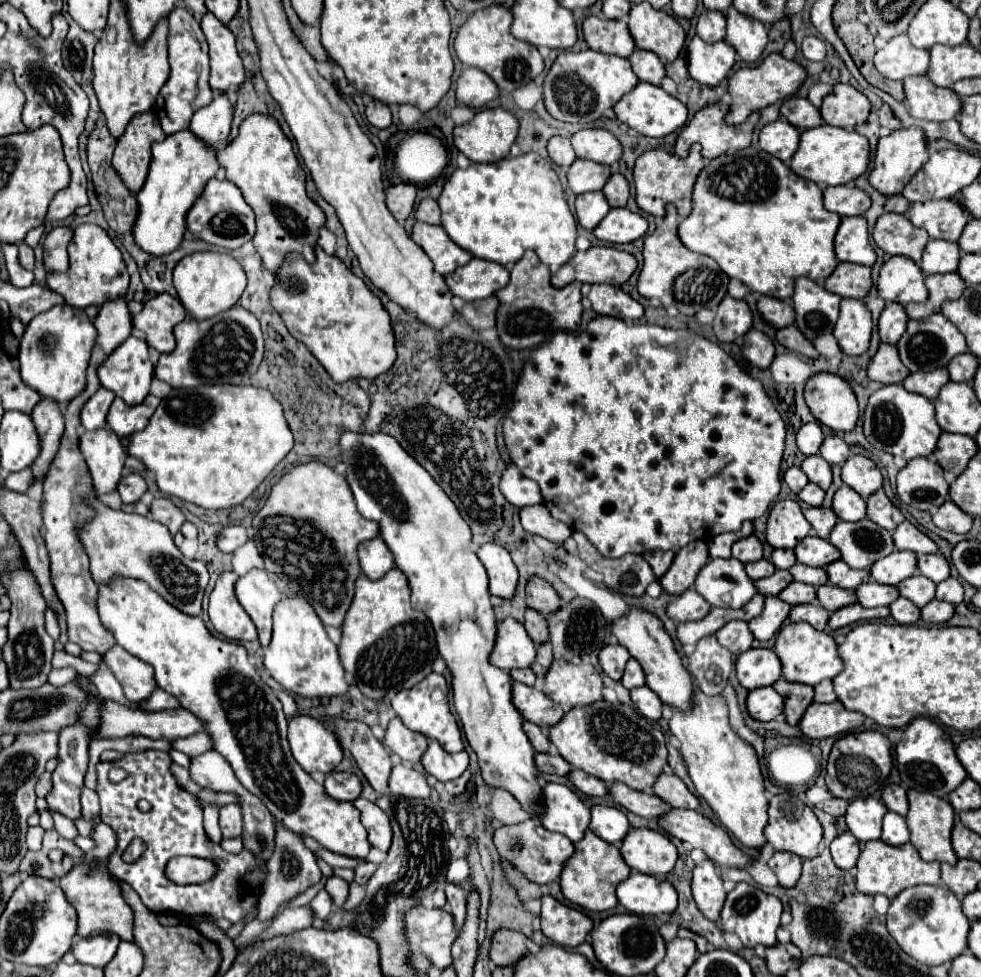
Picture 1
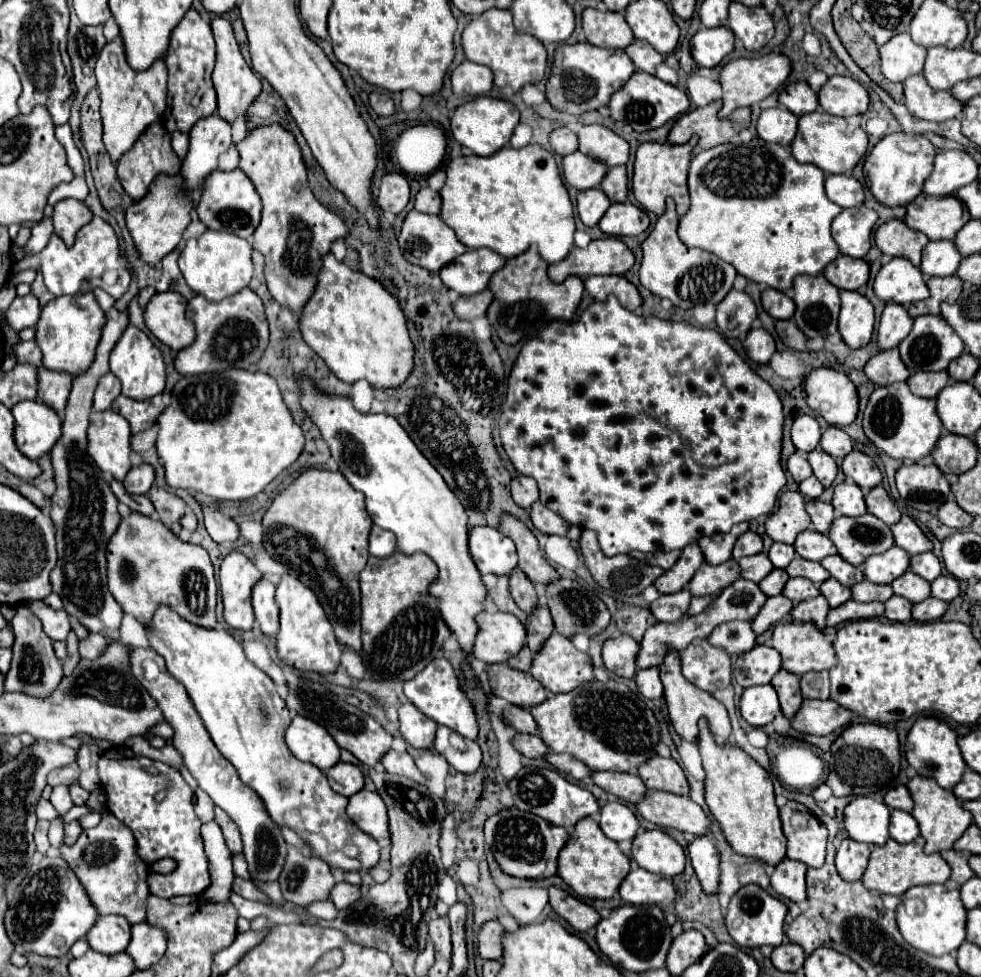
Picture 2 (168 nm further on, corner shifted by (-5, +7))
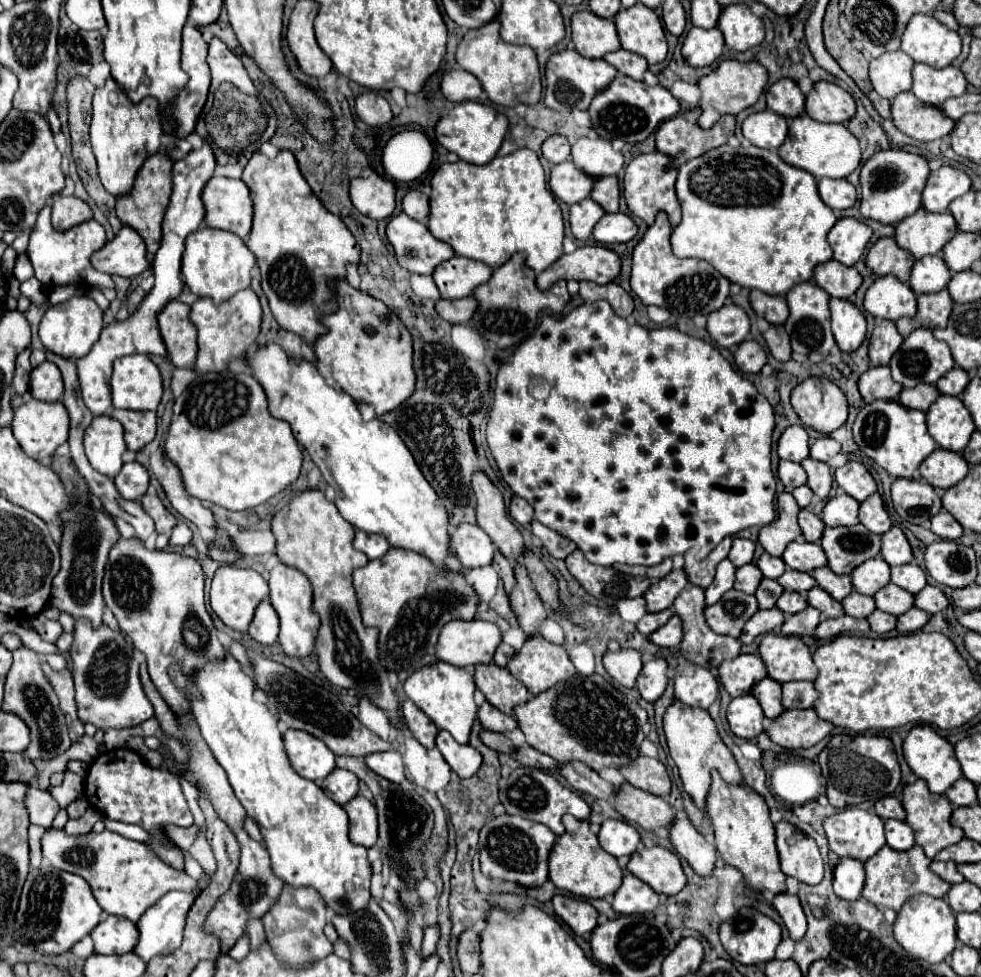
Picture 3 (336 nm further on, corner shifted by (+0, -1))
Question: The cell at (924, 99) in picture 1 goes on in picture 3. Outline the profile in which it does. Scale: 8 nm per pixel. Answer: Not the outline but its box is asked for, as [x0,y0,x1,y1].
[891,92,955,142]

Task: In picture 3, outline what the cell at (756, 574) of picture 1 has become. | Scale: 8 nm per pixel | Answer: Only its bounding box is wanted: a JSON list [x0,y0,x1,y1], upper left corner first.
[735,564,763,594]

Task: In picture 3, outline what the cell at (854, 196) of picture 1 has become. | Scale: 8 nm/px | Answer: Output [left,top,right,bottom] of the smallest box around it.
[817,178,857,212]

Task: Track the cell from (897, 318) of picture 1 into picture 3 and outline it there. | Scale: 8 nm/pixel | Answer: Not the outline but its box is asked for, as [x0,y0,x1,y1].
[869,320,903,366]

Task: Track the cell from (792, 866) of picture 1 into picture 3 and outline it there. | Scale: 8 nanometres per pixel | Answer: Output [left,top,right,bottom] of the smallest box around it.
[773,894,807,942]

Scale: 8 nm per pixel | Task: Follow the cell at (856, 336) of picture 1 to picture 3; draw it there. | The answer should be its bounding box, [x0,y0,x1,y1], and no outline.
[829,298,865,352]

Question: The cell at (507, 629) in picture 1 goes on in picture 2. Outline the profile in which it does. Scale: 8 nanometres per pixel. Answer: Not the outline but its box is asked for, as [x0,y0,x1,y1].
[472,612,526,664]

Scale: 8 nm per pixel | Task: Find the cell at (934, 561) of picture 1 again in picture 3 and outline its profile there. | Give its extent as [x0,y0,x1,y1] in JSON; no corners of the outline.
[891,564,925,594]

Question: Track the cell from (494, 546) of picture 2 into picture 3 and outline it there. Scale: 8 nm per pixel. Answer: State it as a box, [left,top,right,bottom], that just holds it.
[451,524,495,568]

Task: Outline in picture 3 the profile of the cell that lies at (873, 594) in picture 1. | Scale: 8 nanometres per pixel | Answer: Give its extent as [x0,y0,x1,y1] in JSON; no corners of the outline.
[841,592,875,618]

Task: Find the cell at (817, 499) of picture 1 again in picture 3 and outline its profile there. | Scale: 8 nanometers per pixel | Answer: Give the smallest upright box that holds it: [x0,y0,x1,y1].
[793,486,813,508]

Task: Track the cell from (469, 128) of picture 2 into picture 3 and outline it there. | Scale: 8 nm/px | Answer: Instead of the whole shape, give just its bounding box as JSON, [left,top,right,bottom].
[435,102,509,164]

